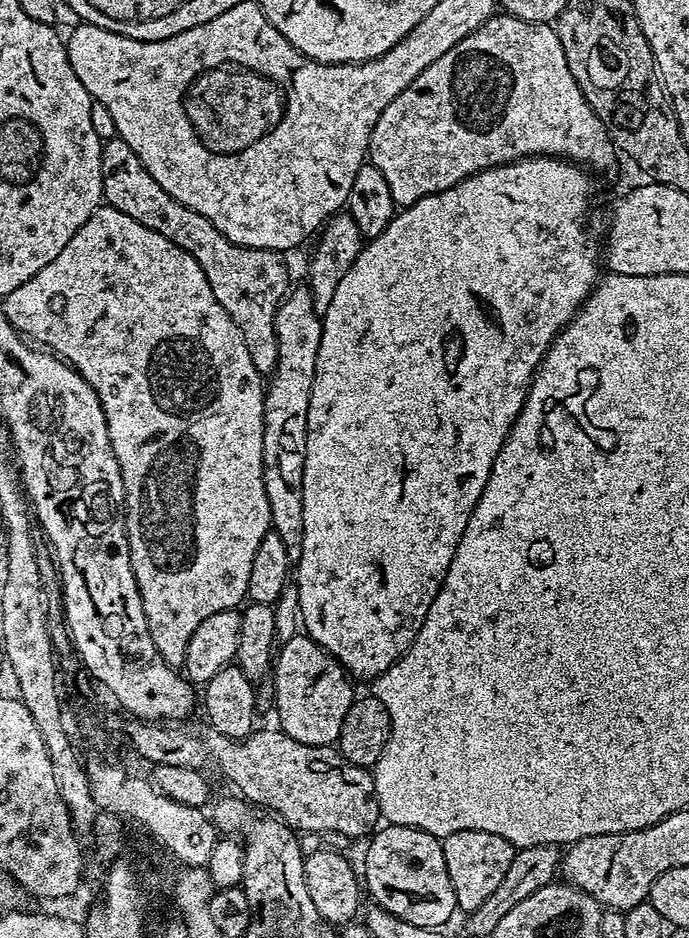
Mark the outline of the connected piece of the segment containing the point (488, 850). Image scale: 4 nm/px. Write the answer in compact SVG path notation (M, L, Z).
M458 830L458 834L443 837L442 843L446 874L450 874L450 886L454 886L457 909L464 914L478 910L501 884L506 870L510 870L517 848L506 838L498 838L498 834L486 834L486 830Z

